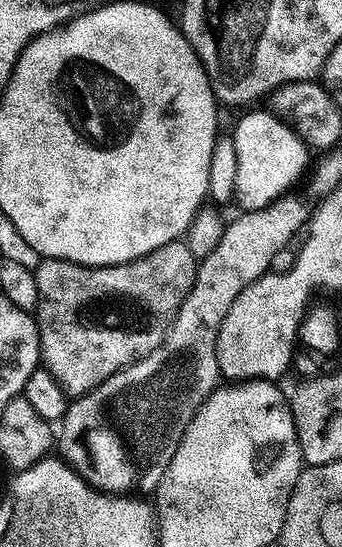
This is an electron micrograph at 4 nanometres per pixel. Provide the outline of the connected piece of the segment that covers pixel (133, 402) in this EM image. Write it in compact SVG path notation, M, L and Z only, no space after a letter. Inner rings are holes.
M291 198L278 199L256 211L243 211L232 223L230 220L224 226L221 241L217 241L213 253L198 260L193 289L189 289L173 321L171 332L161 341L161 345L157 345L157 349L153 349L153 353L149 353L145 358L138 359L125 369L110 375L89 393L72 398L68 402L67 411L57 427L57 447L63 450L62 456L88 483L108 493L130 492L134 483L143 486L147 493L154 492L159 486L169 461L173 461L173 453L177 453L177 445L189 421L193 421L197 409L201 409L201 405L212 391L220 386L217 337L221 321L225 321L225 313L229 313L229 308L232 307L233 301L237 301L237 293L241 293L241 289L253 285L253 281L271 271L273 253L288 246L292 242L290 239L295 234L300 234L309 218L309 207ZM123 435L139 435L139 455L127 444Z

